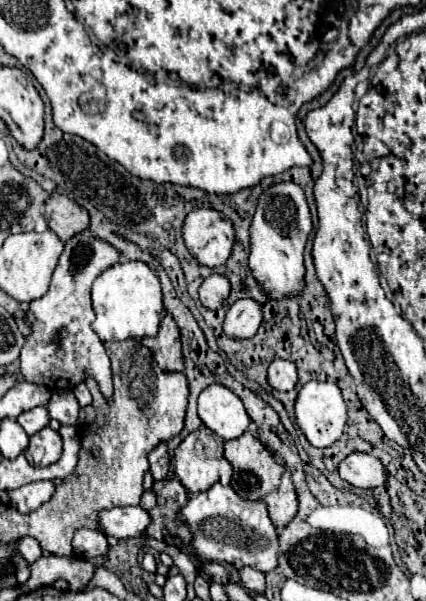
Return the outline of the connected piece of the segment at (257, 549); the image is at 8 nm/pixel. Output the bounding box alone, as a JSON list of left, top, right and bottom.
[178,485,278,573]

